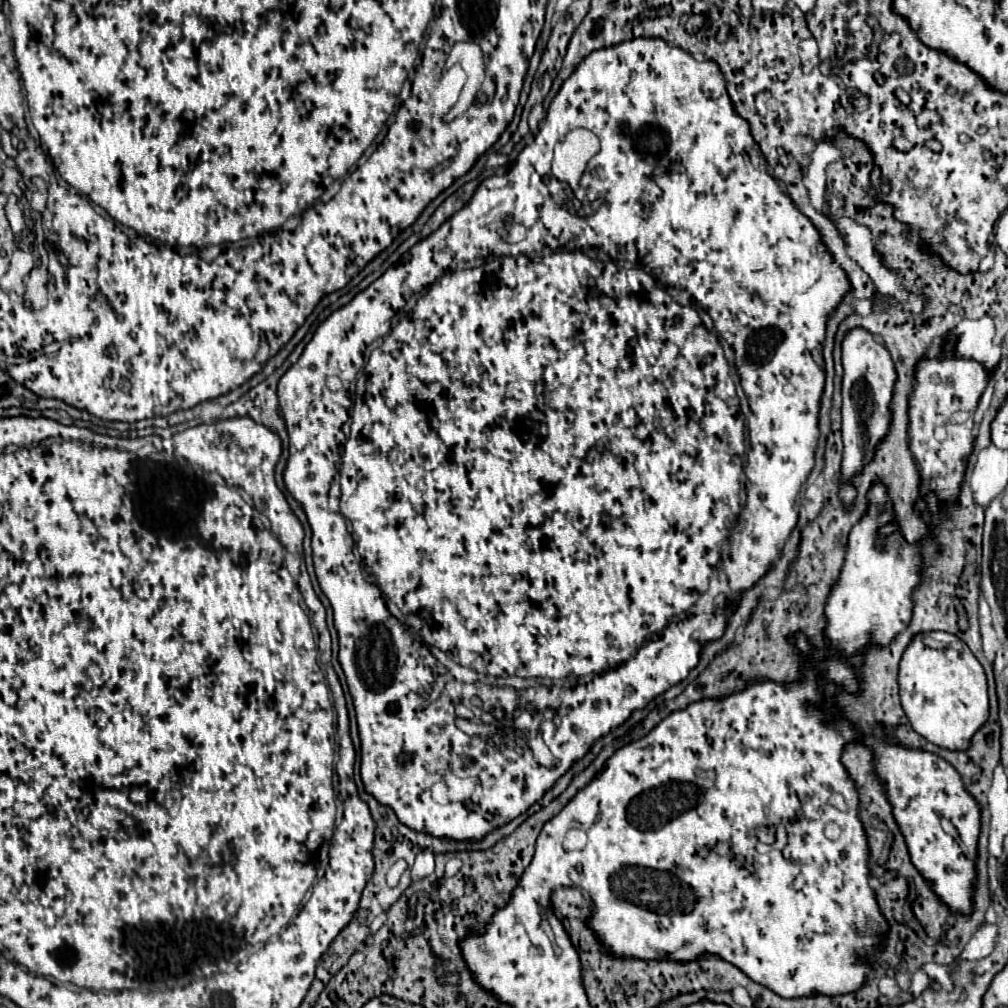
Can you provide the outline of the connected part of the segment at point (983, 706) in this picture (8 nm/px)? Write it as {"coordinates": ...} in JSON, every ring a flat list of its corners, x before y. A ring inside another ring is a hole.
{"coordinates":[[949,632,915,636,899,664,901,704,913,726,925,740,963,752,975,732,989,720,989,694,983,666,963,640]]}

